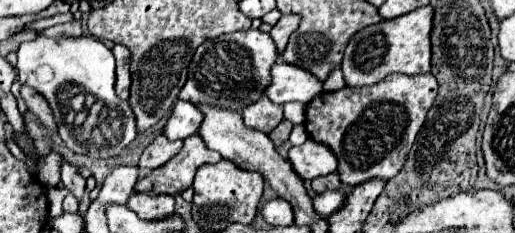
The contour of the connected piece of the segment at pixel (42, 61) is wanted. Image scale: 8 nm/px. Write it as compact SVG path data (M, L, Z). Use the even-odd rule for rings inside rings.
M38 36L30 42L22 42L18 48L18 80L32 86L36 92L40 92L48 100L48 104L54 112L54 118L58 122L60 138L76 154L108 158L108 156L116 156L120 150L92 150L92 146L90 148L80 146L80 142L76 142L76 138L72 138L72 134L68 134L68 126L64 126L66 114L60 114L60 102L56 98L56 94L60 92L60 86L64 86L64 84L82 86L84 92L94 94L106 106L120 106L120 114L124 114L124 138L120 138L120 142L116 142L116 146L126 146L134 140L134 136L136 136L134 114L132 114L128 102L122 102L116 98L114 78L116 76L114 76L114 54L112 54L112 50L108 46L104 46L98 38L92 38L92 36L78 36L78 38L72 38L72 36L70 38Z

